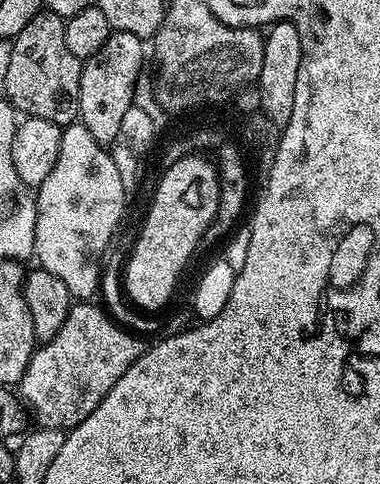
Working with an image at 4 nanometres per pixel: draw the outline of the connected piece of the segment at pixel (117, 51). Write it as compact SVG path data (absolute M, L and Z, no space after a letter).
M125 30L112 33L94 56L83 59L78 80L78 100L80 117L78 122L85 126L94 140L109 144L121 137L122 118L126 110L133 106L136 94L136 81L144 66L145 39L134 36Z

